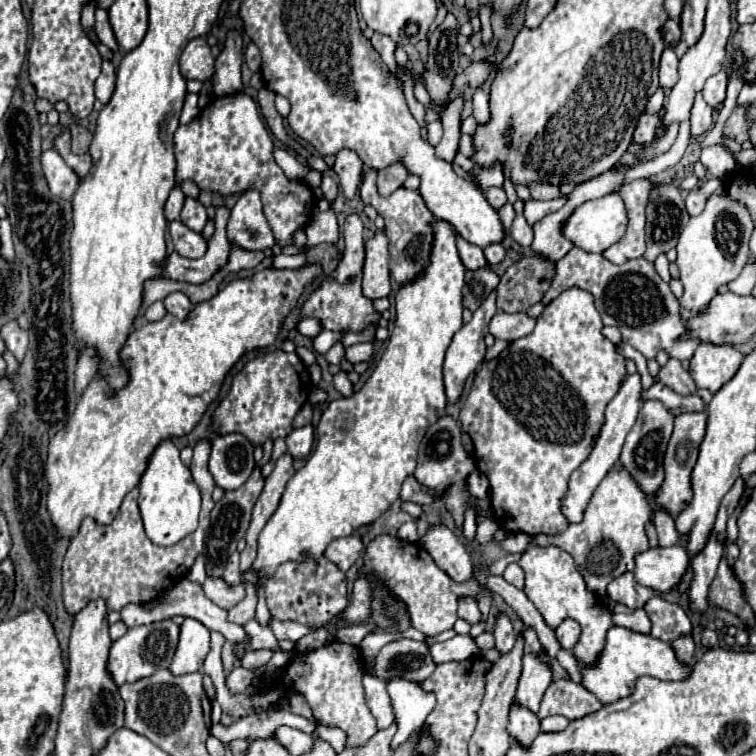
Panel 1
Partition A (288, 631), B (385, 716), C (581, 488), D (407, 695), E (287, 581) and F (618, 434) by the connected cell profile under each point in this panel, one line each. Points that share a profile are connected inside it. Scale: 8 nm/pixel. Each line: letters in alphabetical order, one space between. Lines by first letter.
A
B
C F
D
E

